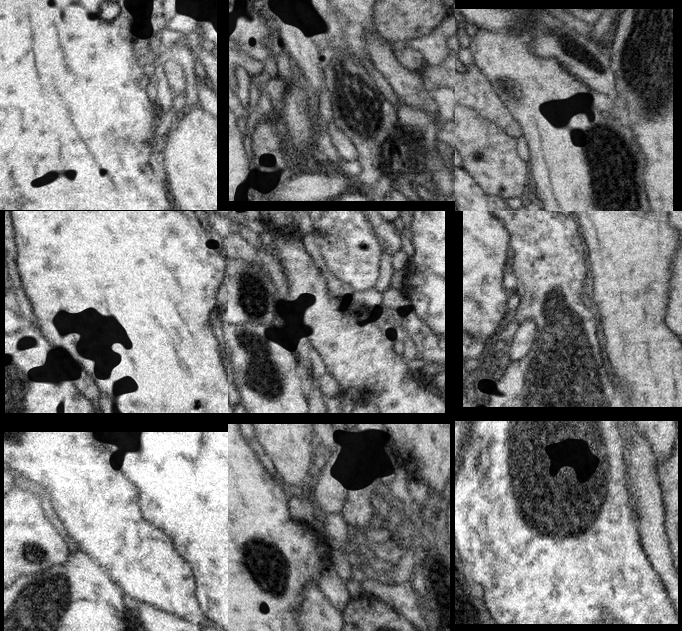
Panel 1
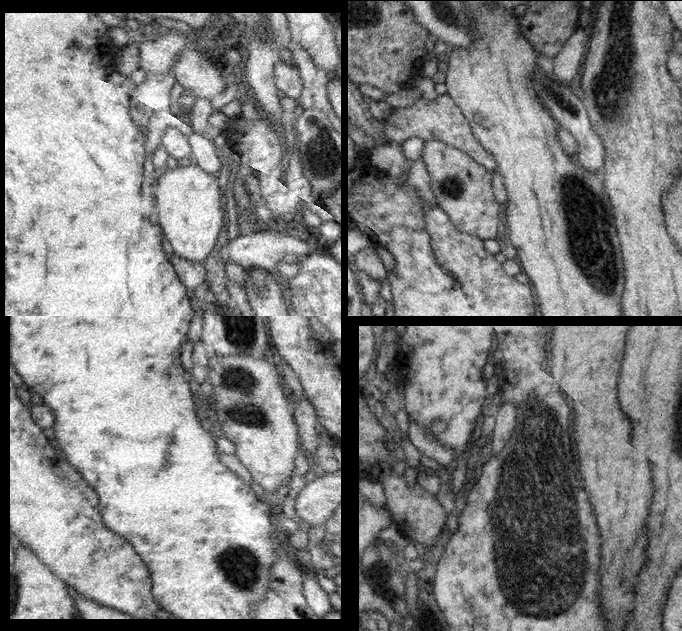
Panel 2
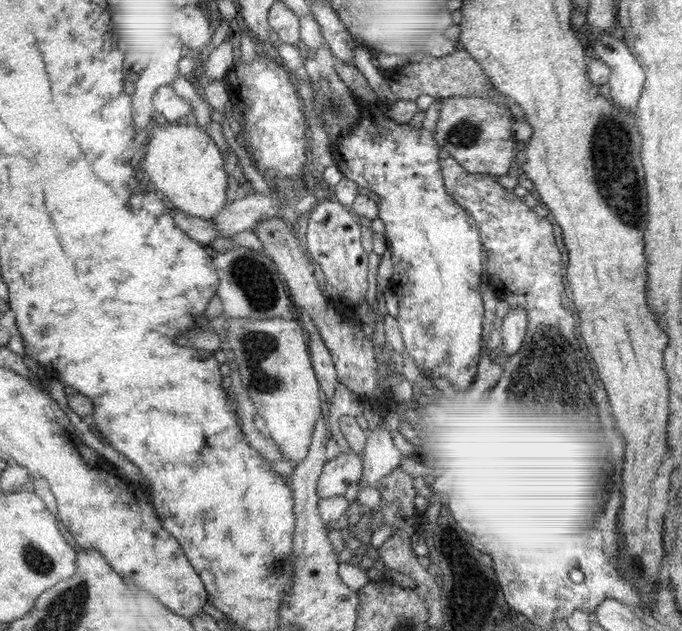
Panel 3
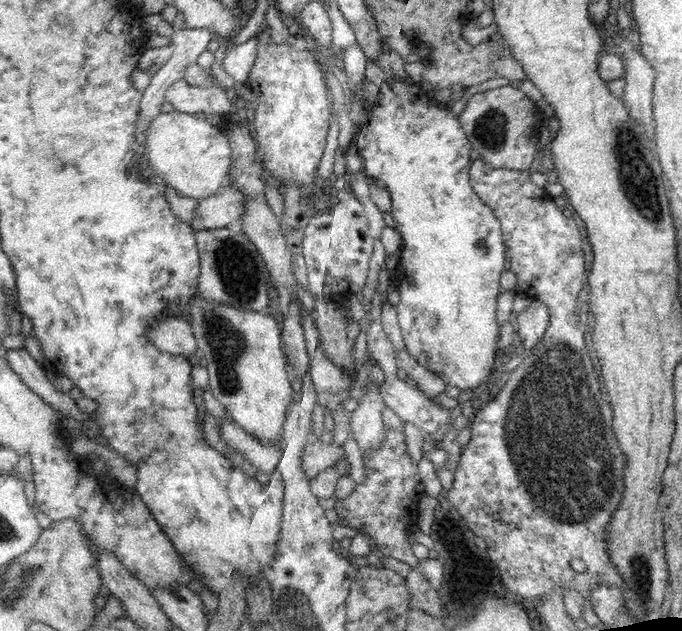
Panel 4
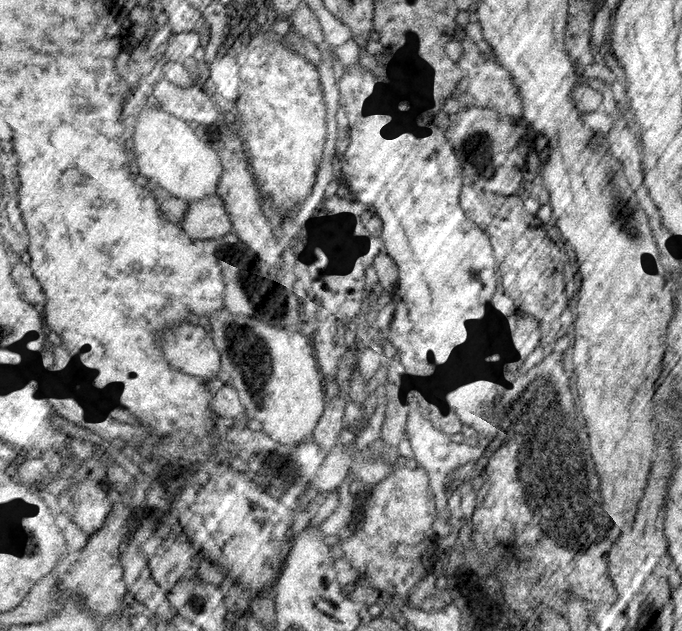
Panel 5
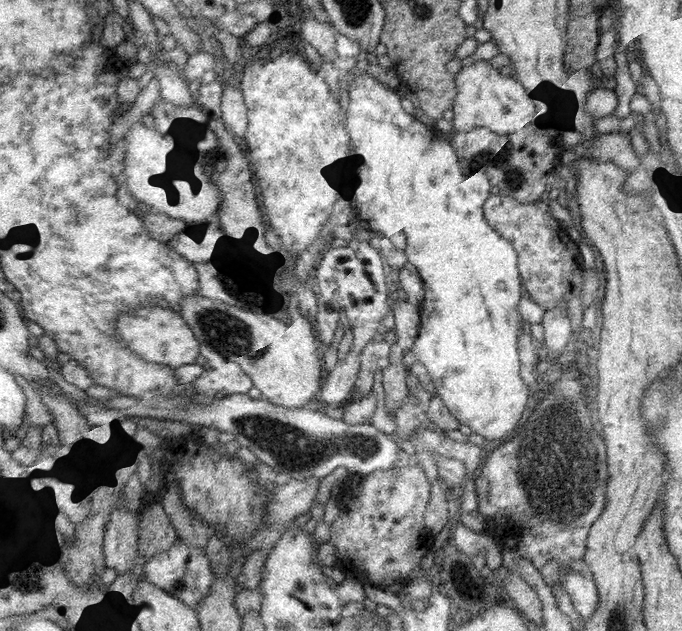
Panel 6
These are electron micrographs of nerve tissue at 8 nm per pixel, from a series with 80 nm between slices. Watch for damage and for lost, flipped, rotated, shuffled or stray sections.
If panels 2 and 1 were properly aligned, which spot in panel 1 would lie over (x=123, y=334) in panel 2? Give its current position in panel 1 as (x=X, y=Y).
(x=146, y=298)

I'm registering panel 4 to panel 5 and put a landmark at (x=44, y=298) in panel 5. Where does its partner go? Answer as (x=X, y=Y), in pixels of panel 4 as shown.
(x=17, y=275)

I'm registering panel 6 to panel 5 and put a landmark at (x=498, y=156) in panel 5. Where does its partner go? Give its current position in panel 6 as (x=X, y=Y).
(x=522, y=162)

